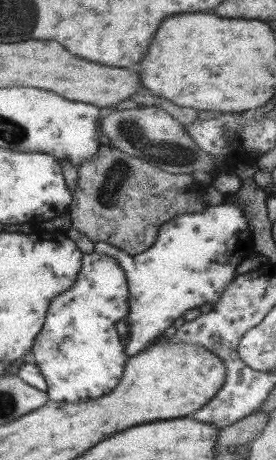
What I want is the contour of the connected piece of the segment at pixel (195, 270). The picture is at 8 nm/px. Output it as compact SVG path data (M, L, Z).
M224 201L224 203L214 206L209 205L201 212L175 216L173 220L169 220L161 226L155 243L139 255L131 256L105 242L95 243L94 248L94 252L116 258L120 268L125 270L130 296L129 312L125 318L129 336L125 354L128 357L140 355L148 346L162 338L164 330L167 330L177 318L181 318L188 310L200 308L204 304L210 304L213 307L220 300L222 292L237 276L235 268L253 251L251 230L249 230L249 222L243 214L243 207L231 201Z

